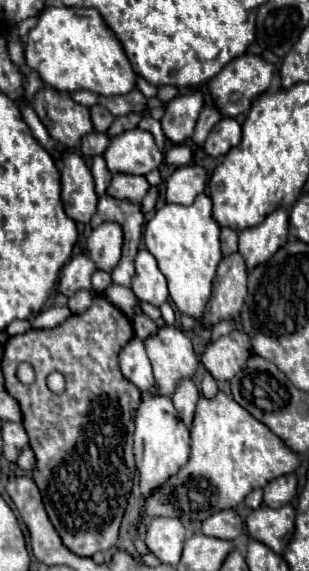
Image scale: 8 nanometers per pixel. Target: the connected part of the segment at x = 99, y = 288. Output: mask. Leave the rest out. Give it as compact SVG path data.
M96 271L92 277L92 289L96 293L102 293L110 283L112 283L112 279L110 279L110 273L106 273L106 271Z

